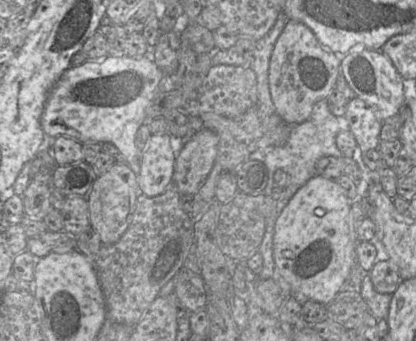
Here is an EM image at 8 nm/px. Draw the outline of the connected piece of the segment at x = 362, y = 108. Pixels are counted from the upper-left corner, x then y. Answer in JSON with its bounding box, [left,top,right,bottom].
[345,97,384,153]

